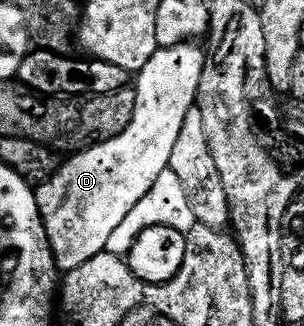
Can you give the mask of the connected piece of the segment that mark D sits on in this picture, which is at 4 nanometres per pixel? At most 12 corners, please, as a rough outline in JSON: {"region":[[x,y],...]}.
{"region":[[155,51],[124,133],[37,188],[54,266],[108,237],[168,170],[206,51]]}

